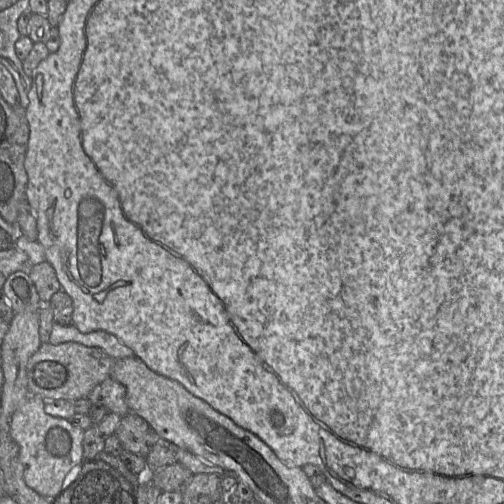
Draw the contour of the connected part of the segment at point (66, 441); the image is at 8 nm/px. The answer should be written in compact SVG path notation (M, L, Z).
M30 396L10 419L10 435L19 447L19 461L23 480L38 494L54 499L69 486L69 475L77 472L85 461L83 455L84 430L74 427L67 419L44 412L45 400Z

